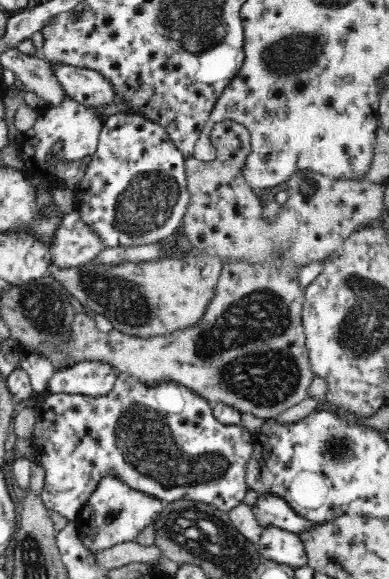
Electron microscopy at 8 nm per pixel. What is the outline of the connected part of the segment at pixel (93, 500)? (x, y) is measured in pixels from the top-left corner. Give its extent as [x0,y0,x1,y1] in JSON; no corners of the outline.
[75,475,164,555]

